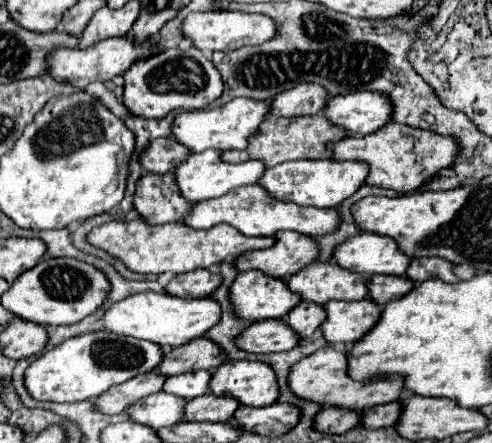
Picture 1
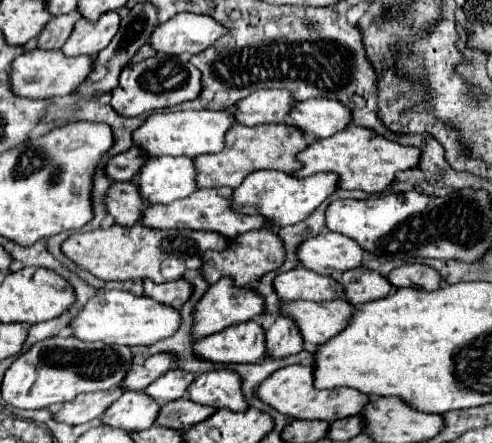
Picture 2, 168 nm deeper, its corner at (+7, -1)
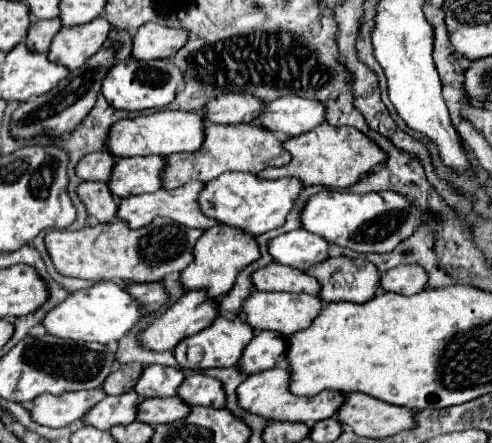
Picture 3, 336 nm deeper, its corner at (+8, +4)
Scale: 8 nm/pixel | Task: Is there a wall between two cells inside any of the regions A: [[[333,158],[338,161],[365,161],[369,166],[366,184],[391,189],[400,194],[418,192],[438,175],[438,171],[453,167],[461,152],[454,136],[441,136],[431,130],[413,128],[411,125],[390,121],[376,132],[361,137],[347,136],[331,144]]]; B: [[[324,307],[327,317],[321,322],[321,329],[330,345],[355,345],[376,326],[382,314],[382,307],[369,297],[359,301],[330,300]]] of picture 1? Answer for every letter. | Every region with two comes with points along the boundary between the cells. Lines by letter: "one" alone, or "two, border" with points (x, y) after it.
A: one
B: one

